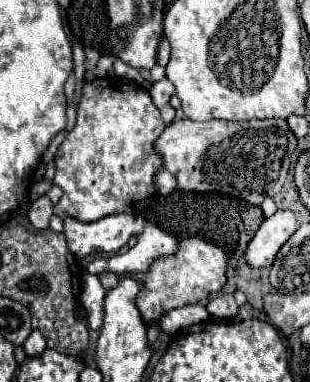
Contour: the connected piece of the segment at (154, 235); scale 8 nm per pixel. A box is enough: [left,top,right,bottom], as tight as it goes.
[87,222,179,274]

